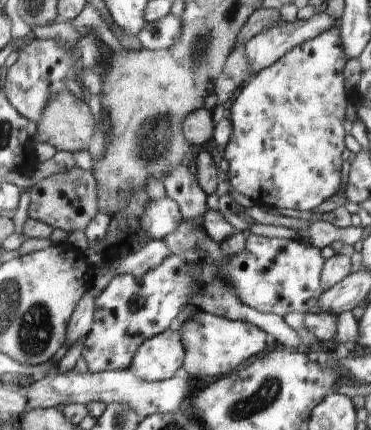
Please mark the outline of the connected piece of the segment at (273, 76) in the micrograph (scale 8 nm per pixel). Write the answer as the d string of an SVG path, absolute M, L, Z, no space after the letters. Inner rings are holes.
M336 24L314 39L295 45L277 62L253 74L252 79L242 86L230 108L232 134L223 154L229 163L227 179L231 190L250 198L260 208L310 211L341 188L341 152L345 148L345 130L341 124L347 106L341 72L345 62L347 54Z

